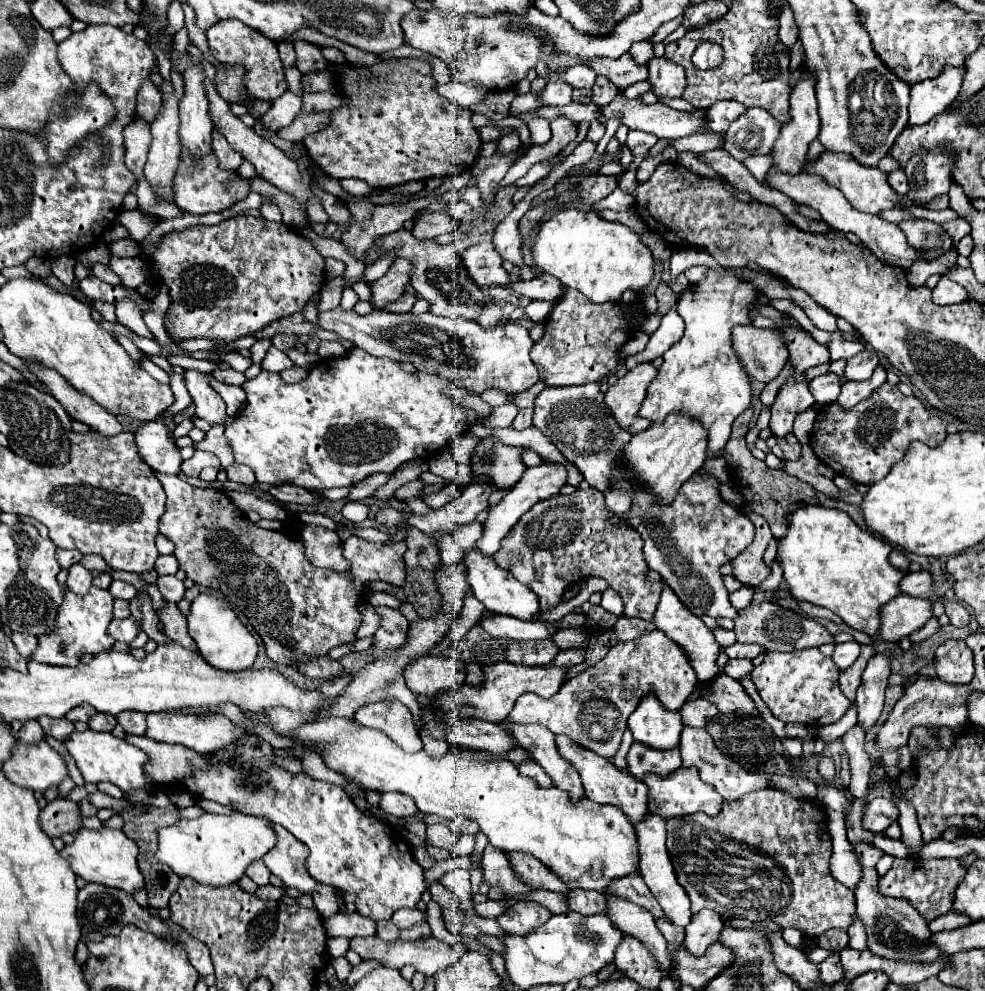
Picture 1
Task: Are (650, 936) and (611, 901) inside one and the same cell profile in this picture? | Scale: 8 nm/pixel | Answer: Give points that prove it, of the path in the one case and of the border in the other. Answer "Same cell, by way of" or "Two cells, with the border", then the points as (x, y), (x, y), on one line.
Same cell, by way of (633, 919)

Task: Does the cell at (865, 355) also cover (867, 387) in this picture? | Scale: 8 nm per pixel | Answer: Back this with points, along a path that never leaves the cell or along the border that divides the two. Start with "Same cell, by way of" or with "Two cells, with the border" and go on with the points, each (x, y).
Two cells, with the border (847, 381), (868, 380), (868, 378), (872, 377), (874, 370), (880, 365)

